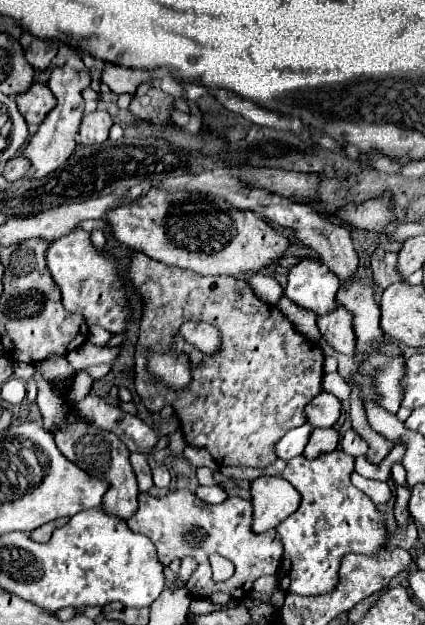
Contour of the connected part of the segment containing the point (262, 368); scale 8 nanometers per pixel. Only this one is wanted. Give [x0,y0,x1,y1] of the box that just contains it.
[128,251,324,467]

